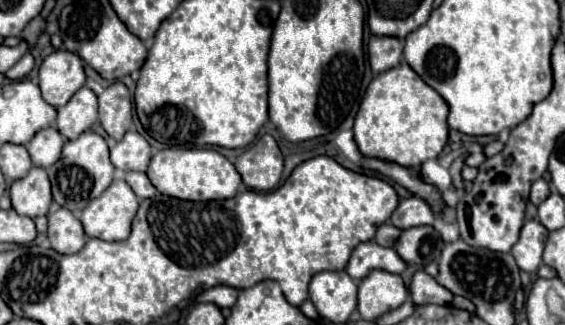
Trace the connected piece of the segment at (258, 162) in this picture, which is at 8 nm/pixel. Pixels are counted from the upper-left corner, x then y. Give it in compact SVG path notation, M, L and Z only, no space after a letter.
M263 135L237 157L235 169L249 189L271 191L281 179L283 155L275 139L271 135Z

